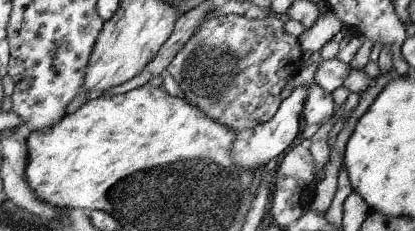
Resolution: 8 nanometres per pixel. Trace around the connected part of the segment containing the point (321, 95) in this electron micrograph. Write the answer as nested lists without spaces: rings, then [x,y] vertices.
[[[315,83],[308,88],[302,111],[310,133],[332,120],[333,96]]]

